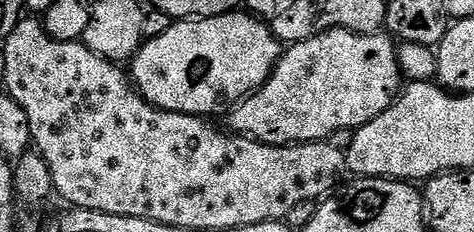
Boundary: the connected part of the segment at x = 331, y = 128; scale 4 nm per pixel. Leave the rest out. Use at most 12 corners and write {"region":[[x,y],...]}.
{"region":[[385,33],[294,43],[228,130],[325,141],[402,90]]}

